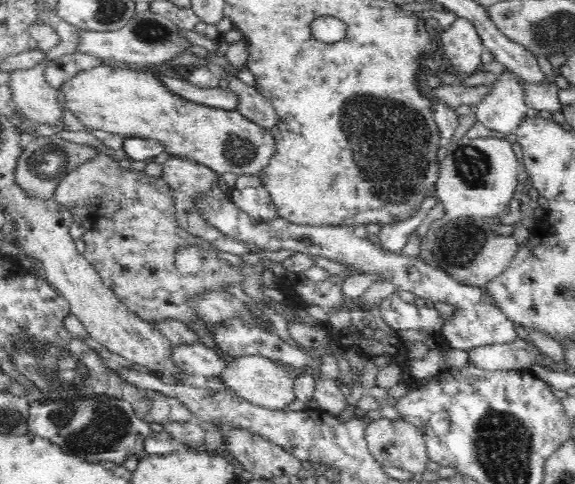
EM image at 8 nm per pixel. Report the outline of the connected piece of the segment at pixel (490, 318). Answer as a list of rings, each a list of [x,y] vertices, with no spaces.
[[[218,178],[217,183],[207,193],[198,193],[192,202],[194,203],[193,210],[198,211],[198,215],[207,225],[214,227],[225,237],[243,244],[251,254],[260,251],[283,250],[309,253],[314,257],[321,256],[333,262],[361,268],[360,273],[377,273],[376,280],[389,278],[395,282],[397,289],[410,291],[417,298],[450,303],[455,307],[455,312],[451,319],[444,323],[439,338],[447,341],[453,349],[468,352],[480,345],[511,343],[521,333],[516,323],[511,321],[499,306],[483,298],[481,288],[461,285],[447,272],[438,266],[429,265],[420,257],[411,258],[403,253],[399,255],[378,248],[364,234],[344,227],[344,225],[341,227],[295,225],[291,223],[291,220],[279,216],[270,220],[255,220],[251,214],[247,214],[235,204],[231,194],[225,195]]]

